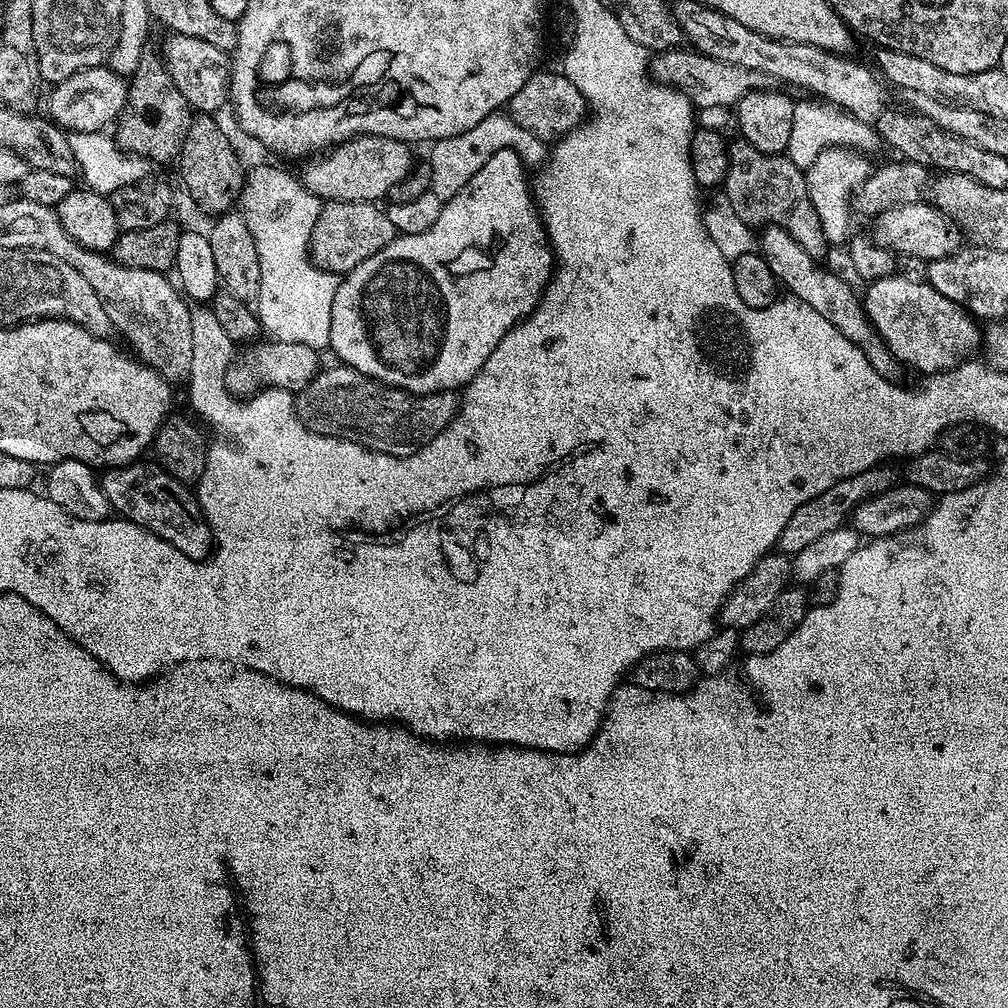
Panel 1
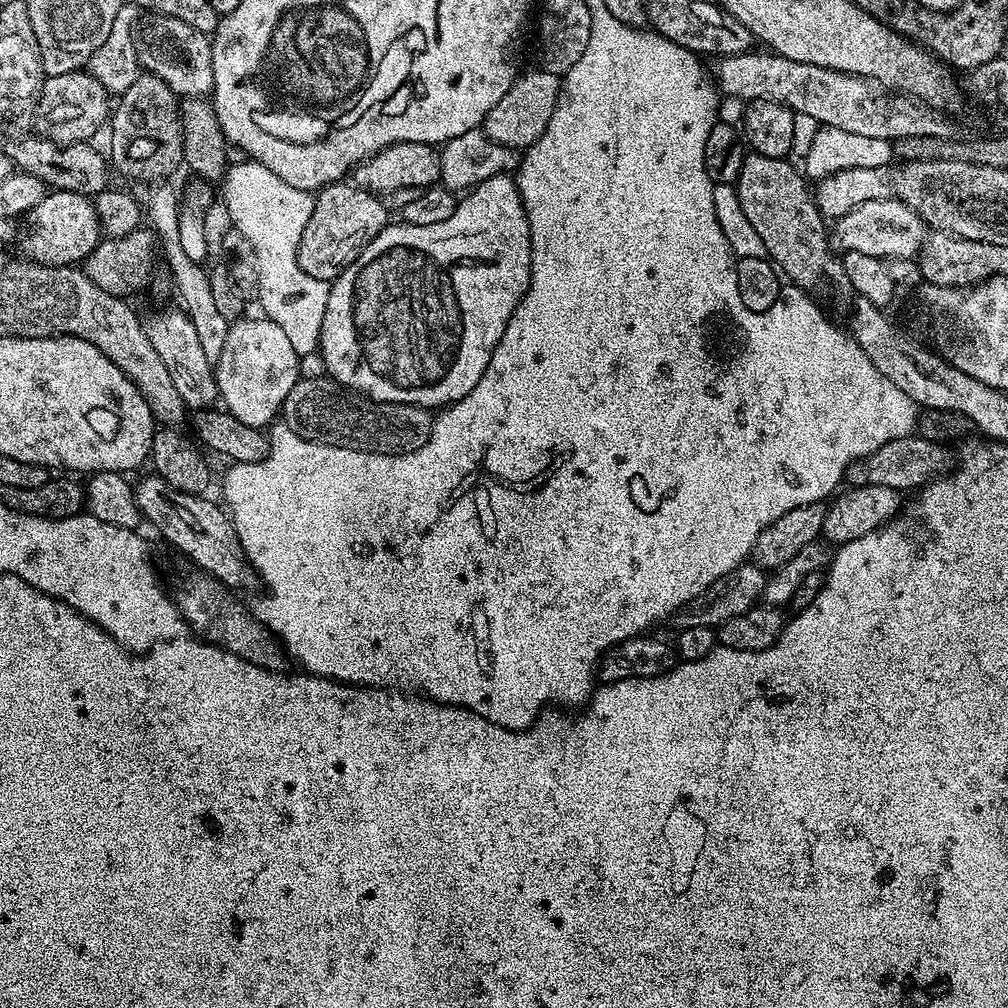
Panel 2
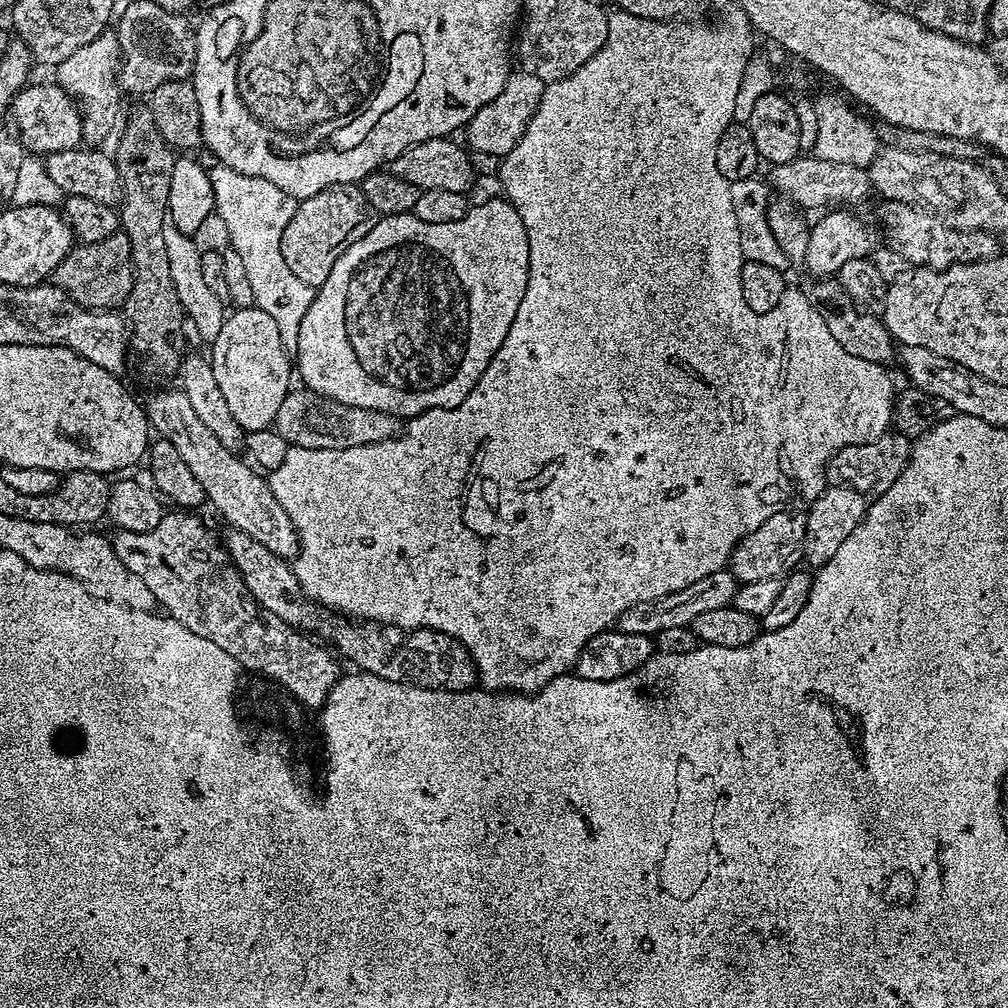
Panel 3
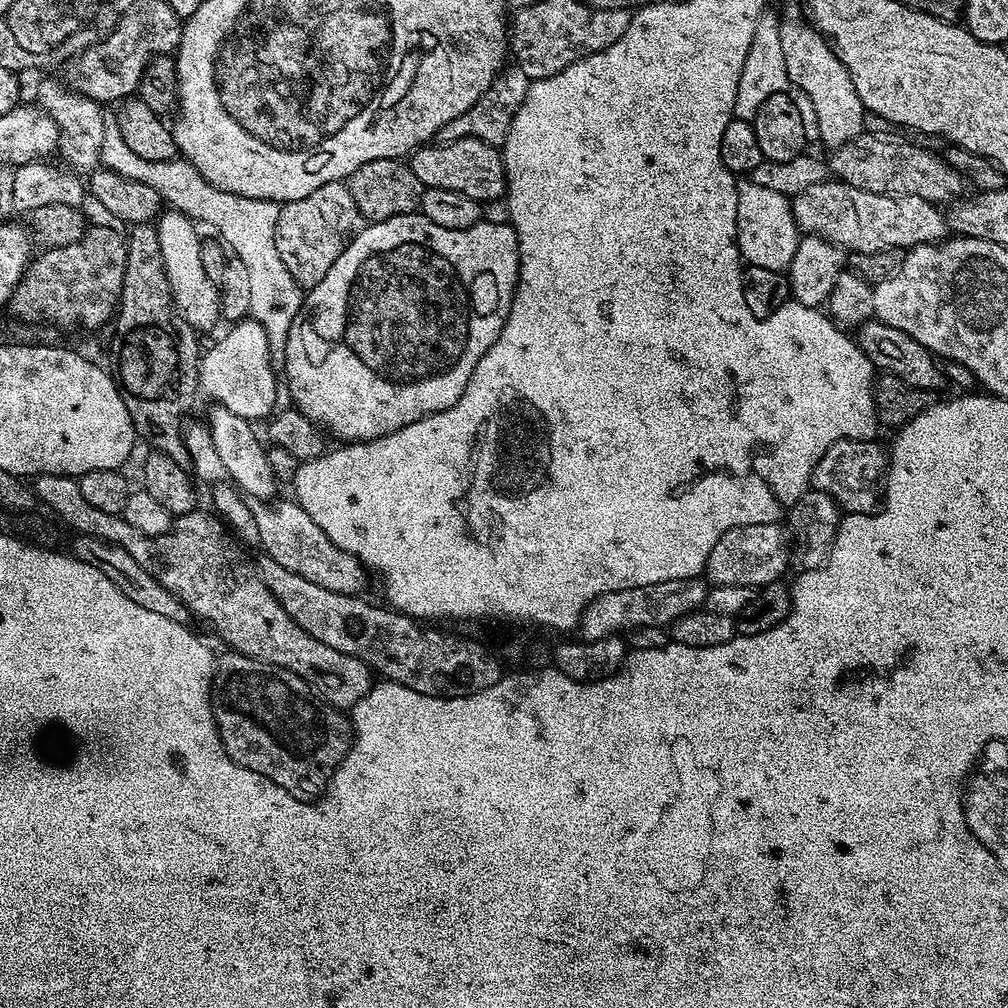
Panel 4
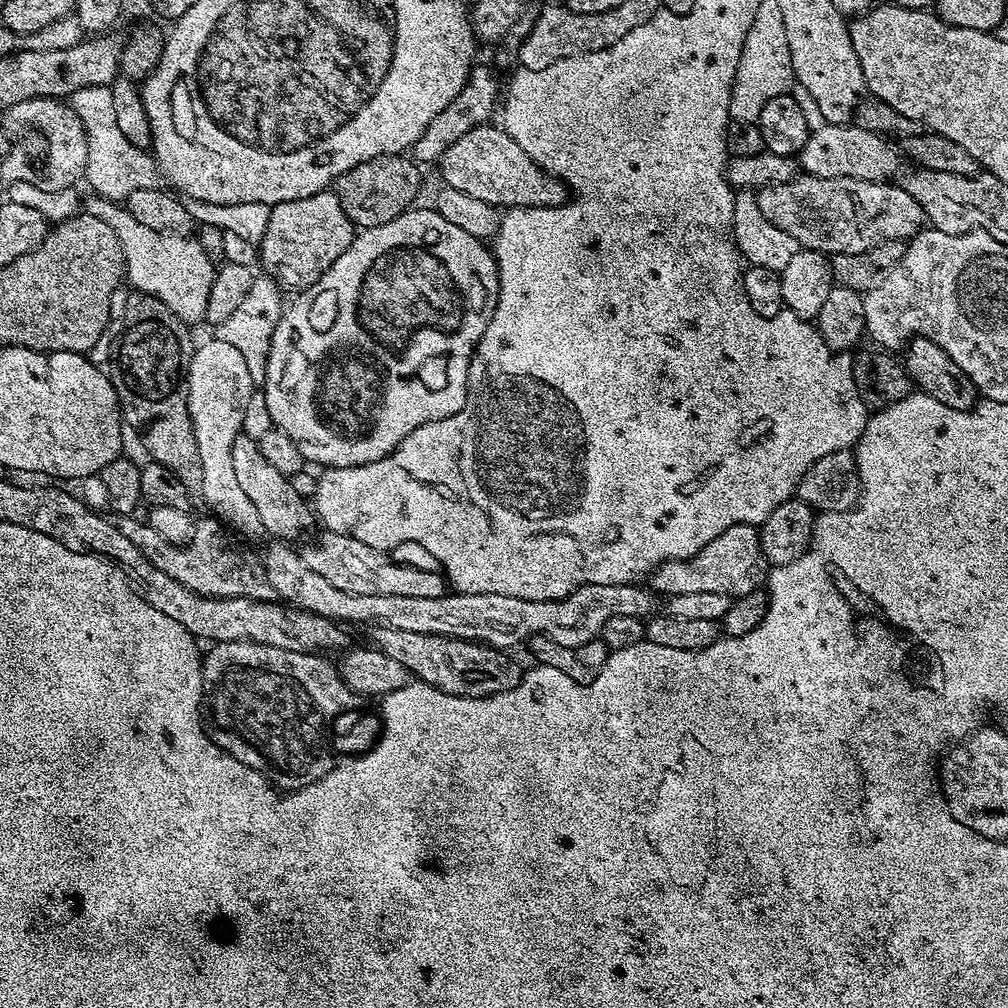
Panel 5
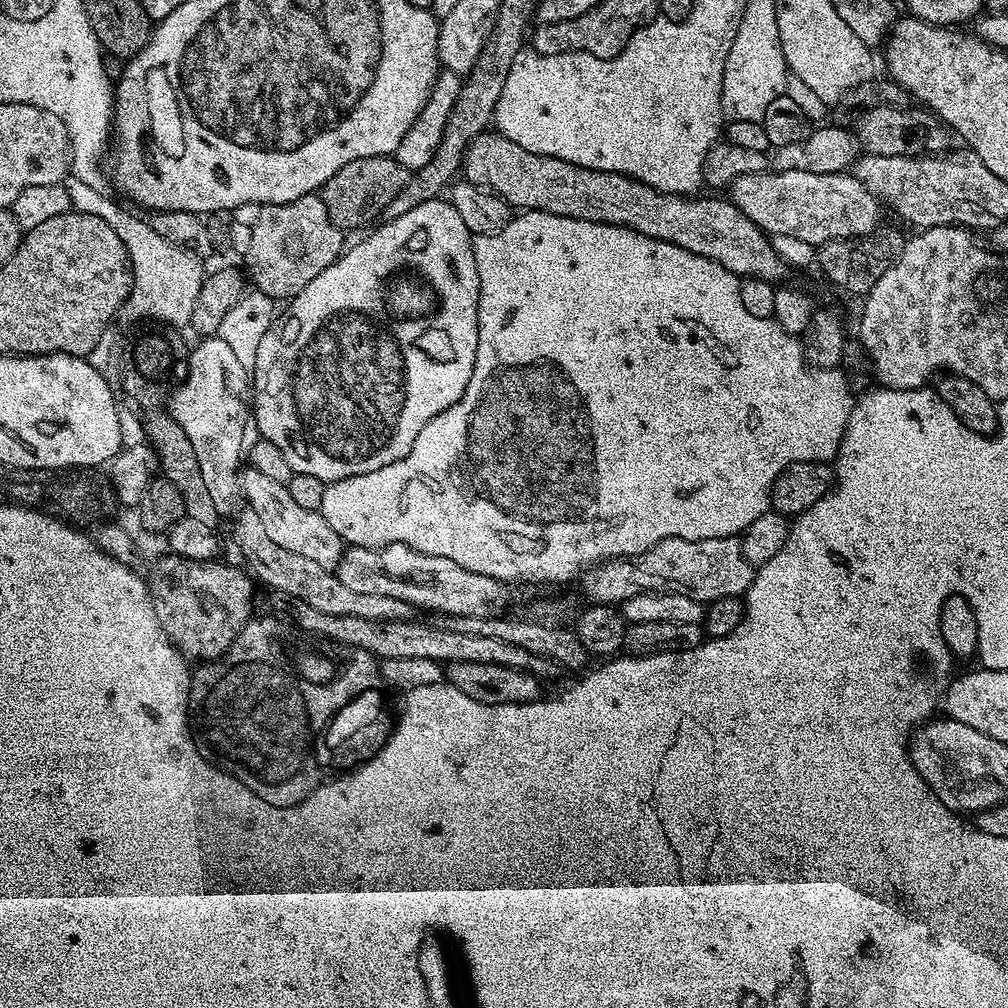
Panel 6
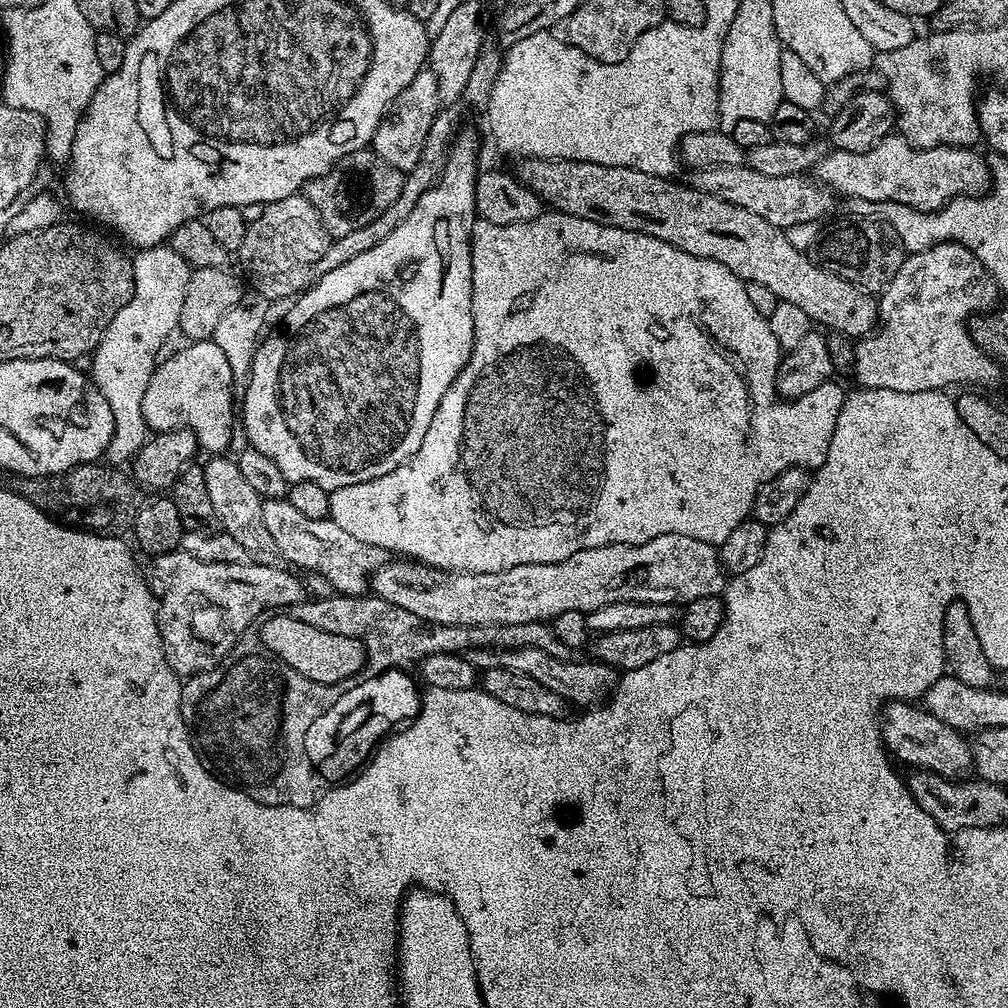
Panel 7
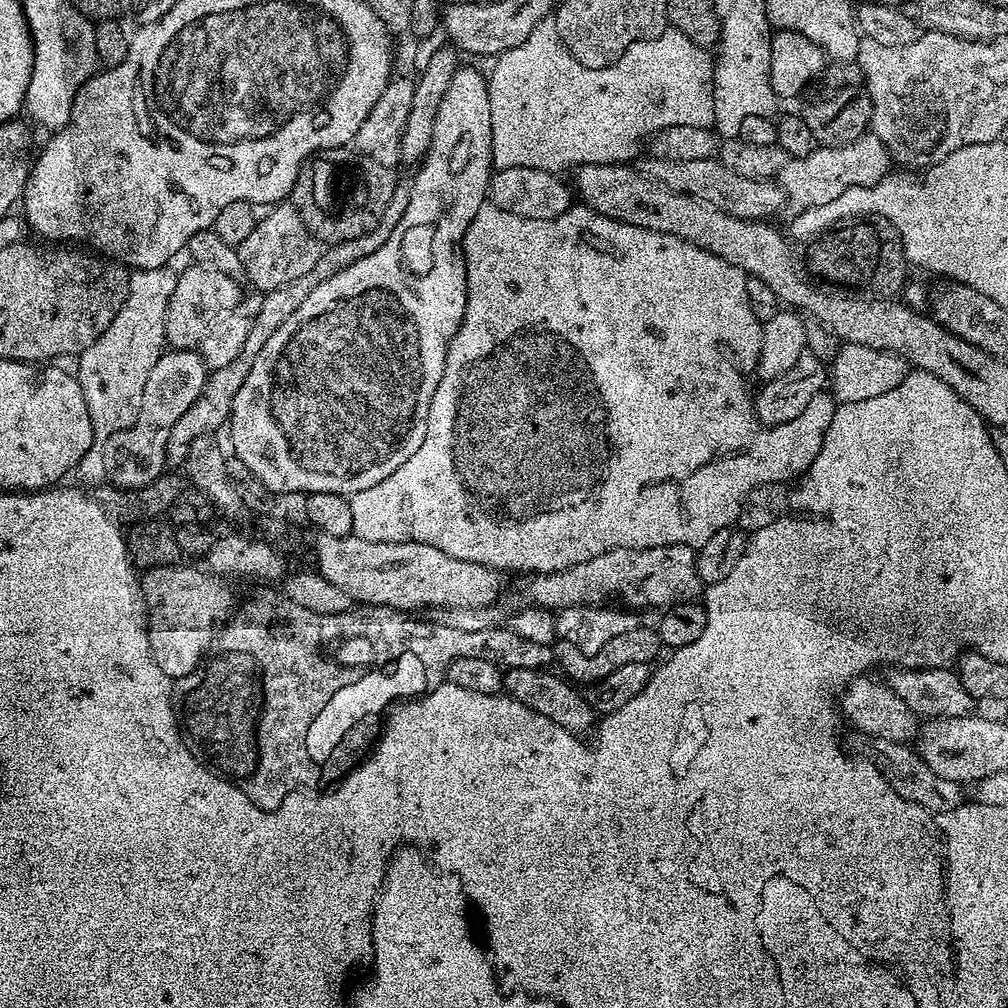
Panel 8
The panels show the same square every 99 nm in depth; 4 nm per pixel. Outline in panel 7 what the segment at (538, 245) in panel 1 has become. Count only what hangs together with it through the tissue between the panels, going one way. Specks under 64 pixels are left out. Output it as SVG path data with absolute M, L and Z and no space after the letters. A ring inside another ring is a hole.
M457 131L448 157L444 163L444 173L440 175L434 187L426 190L422 198L418 198L418 206L394 231L374 250L366 250L366 254L358 254L358 258L350 258L346 266L338 266L338 270L330 270L330 274L319 277L311 286L304 289L291 301L292 309L284 316L284 329L265 335L261 339L256 357L252 363L252 373L248 375L244 392L244 412L242 408L242 424L248 435L247 443L254 450L266 454L284 477L292 484L298 482L318 482L318 486L341 488L354 486L358 482L370 482L374 478L382 478L382 474L390 474L398 465L405 464L422 446L422 438L426 438L426 430L430 430L430 418L434 418L434 410L442 402L446 390L458 378L458 374L468 364L474 346L474 314L472 313L472 225L476 223L476 136L472 132Z

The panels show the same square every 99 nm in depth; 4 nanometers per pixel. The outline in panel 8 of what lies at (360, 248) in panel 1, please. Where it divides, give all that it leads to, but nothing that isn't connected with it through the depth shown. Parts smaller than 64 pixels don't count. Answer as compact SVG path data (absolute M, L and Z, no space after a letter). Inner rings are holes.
M281 202L269 207L268 212L257 219L254 231L235 245L238 258L241 259L245 271L244 280L252 283L257 293L263 294L270 290L278 290L278 286L286 286L286 282L295 282L307 274L318 262L322 245L320 241L306 230L306 222L302 222L302 214L291 202Z

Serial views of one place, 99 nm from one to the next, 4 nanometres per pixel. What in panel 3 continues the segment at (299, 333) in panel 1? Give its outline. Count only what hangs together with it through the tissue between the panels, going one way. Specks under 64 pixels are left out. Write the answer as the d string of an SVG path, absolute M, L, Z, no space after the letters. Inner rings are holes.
M219 162L213 165L208 168L208 177L214 186L215 215L220 216L228 231L227 243L242 258L248 285L254 289L255 307L266 310L274 318L278 334L282 334L282 346L289 354L295 353L298 326L302 326L302 318L306 318L314 295L314 289L298 279L290 266L286 266L286 258L282 258L282 230L286 230L286 222L290 222L297 201L278 190L274 182L266 182L266 178L247 176Z

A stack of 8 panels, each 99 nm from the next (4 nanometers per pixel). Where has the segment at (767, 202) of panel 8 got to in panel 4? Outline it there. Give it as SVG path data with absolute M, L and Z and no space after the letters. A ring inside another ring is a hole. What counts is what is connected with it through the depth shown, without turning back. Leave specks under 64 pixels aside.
M829 178L791 197L792 218L799 231L821 236L832 244L854 252L877 252L887 248L910 249L919 244L935 244L949 235L946 216L937 205L913 196L870 194Z

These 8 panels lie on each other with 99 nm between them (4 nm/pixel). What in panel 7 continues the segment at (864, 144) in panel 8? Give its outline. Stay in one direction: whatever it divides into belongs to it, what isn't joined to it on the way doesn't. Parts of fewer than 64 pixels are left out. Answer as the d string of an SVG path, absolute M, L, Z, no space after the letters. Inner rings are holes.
M889 134L889 136L887 136L882 142L878 142L874 147L872 147L870 150L866 150L865 152L842 152L839 150L829 151L824 157L821 158L818 165L818 173L820 172L820 176L818 175L818 180L819 183L823 184L825 188L832 189L833 193L840 195L841 192L842 195L848 196L847 198L851 198L852 200L865 200L866 202L870 202L873 206L881 204L882 202L898 202L899 204L910 206L919 212L936 212L939 210L939 208L946 207L951 200L956 200L960 196L982 196L988 191L989 188L991 188L992 170L989 161L987 159L983 160L978 153L972 151L976 150L973 150L971 147L951 148L950 146L938 146L937 148L916 148L910 142L906 142L903 136L899 134Z

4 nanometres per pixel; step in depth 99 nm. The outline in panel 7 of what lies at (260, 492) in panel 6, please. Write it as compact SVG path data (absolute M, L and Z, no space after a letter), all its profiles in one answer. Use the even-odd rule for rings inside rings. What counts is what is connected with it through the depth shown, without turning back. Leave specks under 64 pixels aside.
M286 498L264 500L262 519L266 521L274 543L278 545L281 561L289 560L293 564L291 567L301 573L326 578L329 589L341 596L365 595L370 588L372 573L389 563L390 553L385 548L358 542L358 538L346 534L346 530L342 530L342 526L330 518L319 520L304 517L295 506L290 506Z

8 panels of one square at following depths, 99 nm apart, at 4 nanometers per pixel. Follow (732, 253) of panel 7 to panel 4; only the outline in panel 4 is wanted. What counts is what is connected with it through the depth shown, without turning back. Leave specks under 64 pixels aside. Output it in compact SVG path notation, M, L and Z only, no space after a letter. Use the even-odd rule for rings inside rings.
M462 138L451 142L429 142L411 153L410 163L414 174L418 174L418 182L422 182L425 188L441 188L442 190L454 190L458 194L466 194L470 198L481 202L496 200L505 195L506 177L504 168L506 165L505 157L501 149L495 144L488 144L485 140L478 138Z

